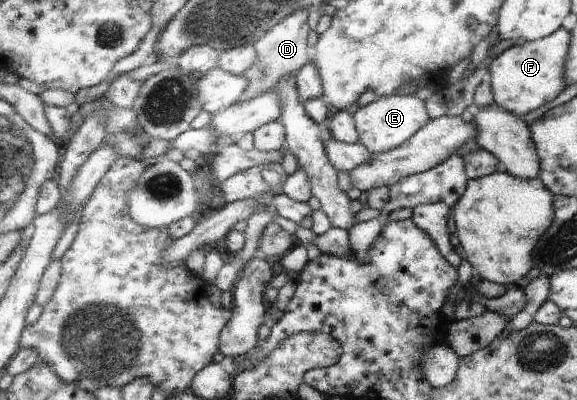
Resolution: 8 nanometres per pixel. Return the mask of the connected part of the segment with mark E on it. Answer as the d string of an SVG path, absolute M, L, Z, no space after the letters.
M421 94L382 96L358 108L353 115L359 132L359 141L374 154L390 152L401 147L431 121L429 109L426 108Z

